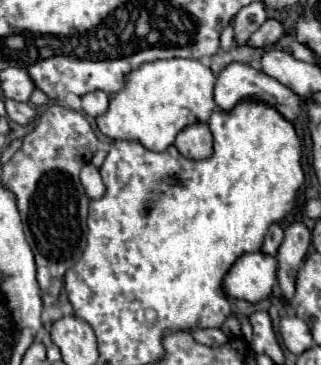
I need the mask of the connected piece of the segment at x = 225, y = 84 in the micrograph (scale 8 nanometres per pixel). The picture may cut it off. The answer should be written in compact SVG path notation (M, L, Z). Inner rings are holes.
M231 63L217 77L217 83L215 83L215 103L217 103L217 107L221 111L227 113L227 111L231 111L243 99L251 99L251 101L259 101L259 103L271 105L271 107L275 107L289 121L297 119L297 115L301 113L301 99L291 89L287 89L285 85L275 81L273 77L265 75L263 71L251 69L251 67L243 65L243 63Z

